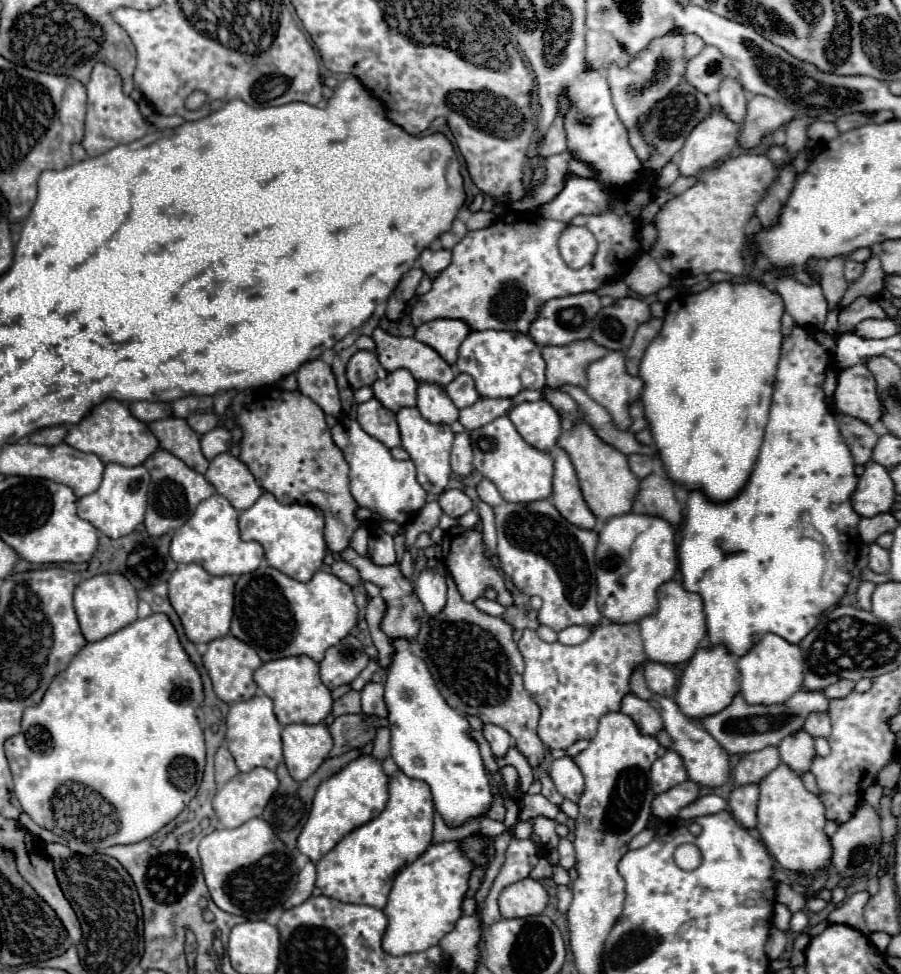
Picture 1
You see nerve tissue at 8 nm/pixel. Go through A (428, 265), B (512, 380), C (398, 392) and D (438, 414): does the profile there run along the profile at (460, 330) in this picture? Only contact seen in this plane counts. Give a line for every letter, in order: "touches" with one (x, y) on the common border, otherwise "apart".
A: apart
B: touches (459, 347)
C: apart
D: apart

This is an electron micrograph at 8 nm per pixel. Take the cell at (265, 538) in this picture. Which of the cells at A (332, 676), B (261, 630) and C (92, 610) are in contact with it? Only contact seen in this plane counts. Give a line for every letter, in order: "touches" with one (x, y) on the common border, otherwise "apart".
A: apart
B: touches (291, 576)
C: apart

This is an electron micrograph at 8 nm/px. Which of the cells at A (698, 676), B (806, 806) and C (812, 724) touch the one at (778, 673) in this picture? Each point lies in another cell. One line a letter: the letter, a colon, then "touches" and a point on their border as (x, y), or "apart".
A: touches (739, 674)
B: apart
C: apart

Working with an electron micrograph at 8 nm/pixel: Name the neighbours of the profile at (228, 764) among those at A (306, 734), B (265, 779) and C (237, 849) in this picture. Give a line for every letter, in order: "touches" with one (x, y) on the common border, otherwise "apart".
A: apart
B: touches (231, 778)
C: apart

